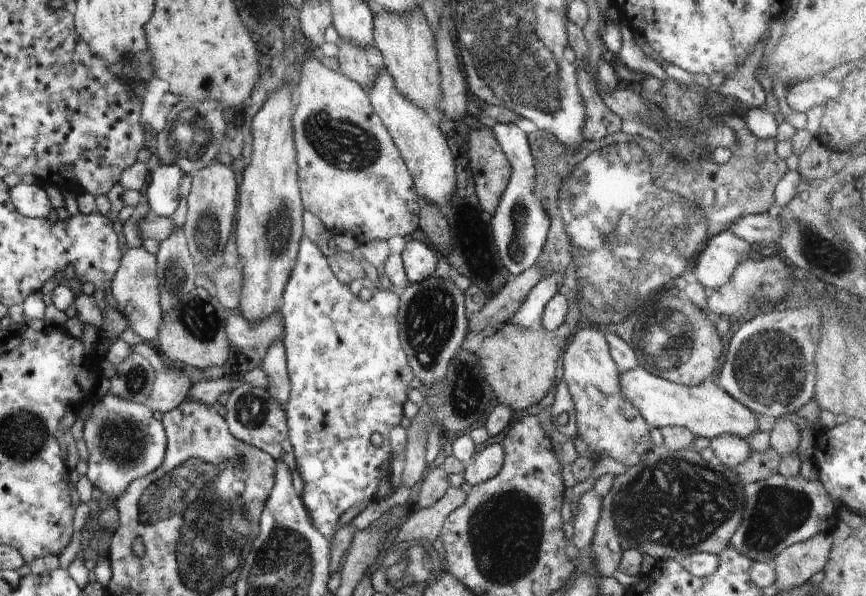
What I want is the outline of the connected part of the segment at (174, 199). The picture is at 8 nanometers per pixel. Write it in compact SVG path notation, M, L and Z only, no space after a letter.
M157 164L151 172L150 184L146 192L146 200L150 204L150 211L161 217L174 214L180 201L180 182L186 174L179 164Z

